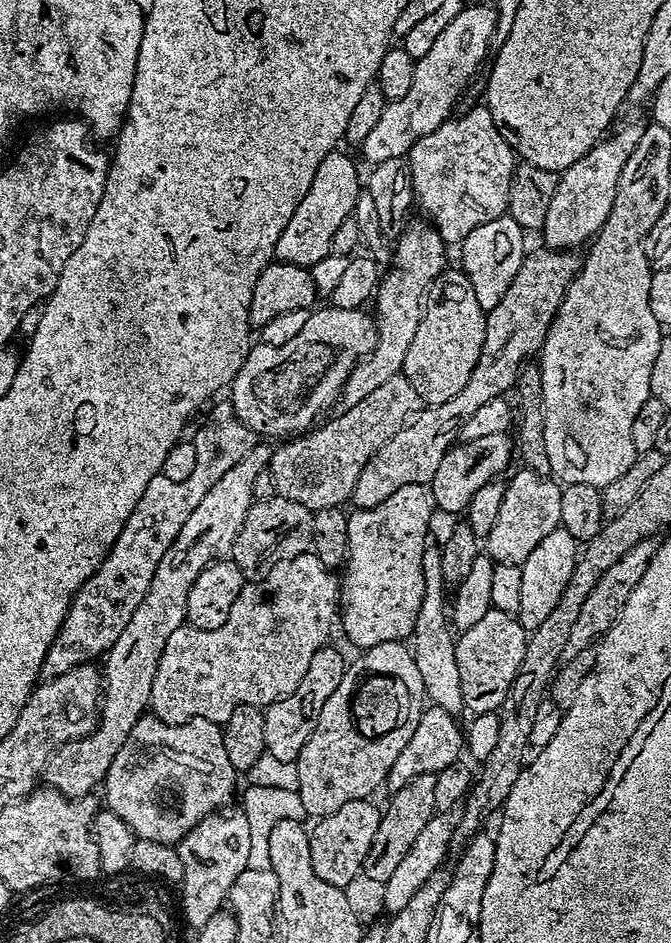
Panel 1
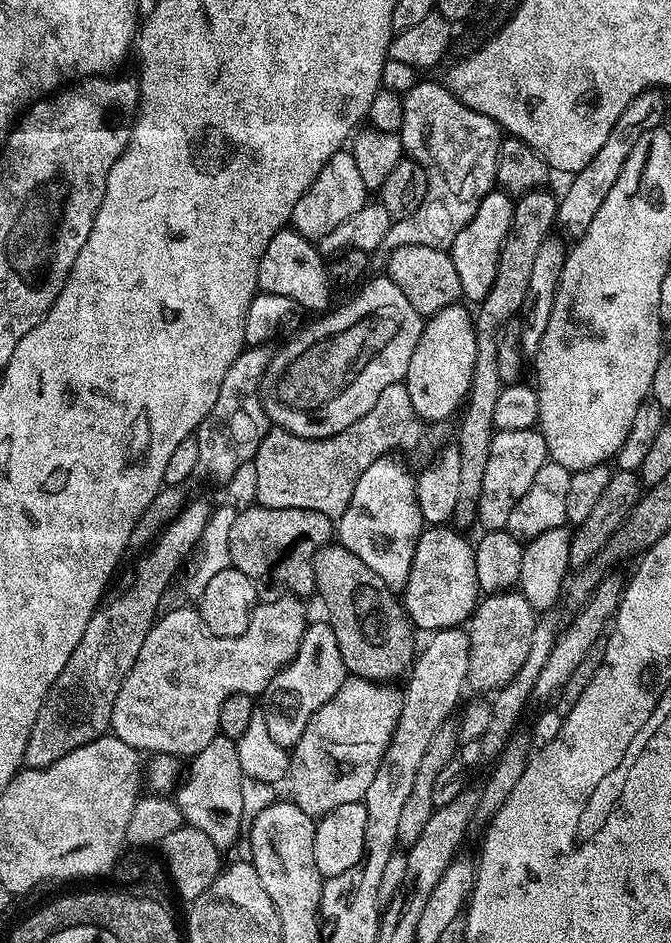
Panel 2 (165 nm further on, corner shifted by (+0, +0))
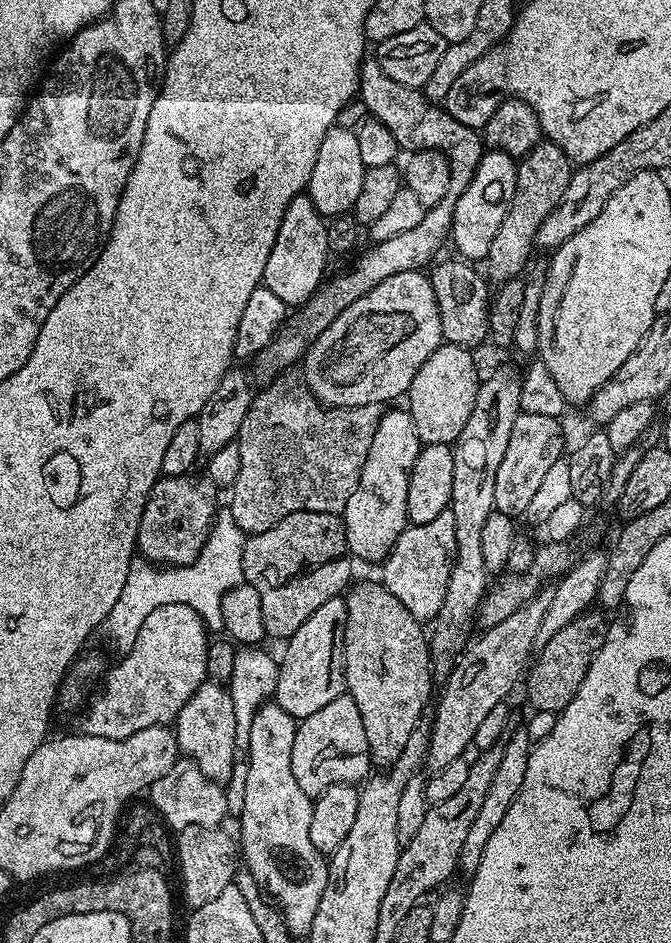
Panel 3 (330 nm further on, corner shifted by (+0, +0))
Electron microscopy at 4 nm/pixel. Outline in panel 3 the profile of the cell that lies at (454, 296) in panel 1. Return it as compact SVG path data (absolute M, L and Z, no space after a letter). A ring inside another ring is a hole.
M441 342L438 350L422 362L422 370L414 374L406 393L406 410L412 416L421 445L453 445L474 410L476 391L480 388L481 373L476 373L476 360L471 351L457 344Z

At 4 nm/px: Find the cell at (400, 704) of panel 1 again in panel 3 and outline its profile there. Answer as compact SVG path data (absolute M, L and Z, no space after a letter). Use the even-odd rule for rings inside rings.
M345 694L334 698L334 702L326 702L326 706L322 706L322 710L317 710L297 723L292 747L292 769L294 779L298 782L298 786L302 786L302 790L307 796L318 797L330 786L355 785L356 780L363 781L369 775L372 767L370 746L366 742L366 730L362 727L362 714L358 714L358 706L354 706L352 696Z

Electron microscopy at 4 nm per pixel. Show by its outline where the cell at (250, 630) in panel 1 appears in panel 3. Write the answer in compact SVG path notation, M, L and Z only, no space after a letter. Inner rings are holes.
M181 604L158 606L142 622L131 650L119 657L120 664L107 669L102 680L104 689L84 716L83 731L98 738L121 740L146 730L146 726L171 725L194 690L205 683L209 643L209 629L193 608Z

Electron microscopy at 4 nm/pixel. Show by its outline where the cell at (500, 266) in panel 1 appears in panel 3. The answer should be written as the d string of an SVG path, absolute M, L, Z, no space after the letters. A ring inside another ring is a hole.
M495 150L485 151L478 162L478 170L474 170L474 178L470 178L470 186L466 186L464 193L455 197L450 244L460 251L457 253L463 259L469 262L487 261L490 242L494 242L494 234L498 234L502 218L506 218L510 198L514 198L516 166L517 161L510 154Z

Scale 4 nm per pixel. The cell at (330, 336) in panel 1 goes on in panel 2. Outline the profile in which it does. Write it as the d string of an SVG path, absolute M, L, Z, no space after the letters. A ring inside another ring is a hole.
M380 274L377 280L371 280L359 289L361 292L353 300L346 301L341 308L325 311L319 318L313 319L316 321L312 325L309 323L301 327L287 341L289 344L269 359L264 377L260 379L260 401L275 427L311 440L333 436L346 430L346 426L354 426L354 422L358 422L358 418L362 418L362 414L378 402L386 386L403 381L426 320L418 314L418 310L414 310L414 306L410 306L410 298L406 298L406 294L402 294L402 290L398 290L396 283L387 275Z

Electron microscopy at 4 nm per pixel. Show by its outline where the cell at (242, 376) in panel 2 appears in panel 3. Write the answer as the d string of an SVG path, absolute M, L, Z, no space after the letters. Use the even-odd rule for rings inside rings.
M375 58L365 59L364 65L360 67L358 100L359 103L364 103L364 108L368 111L365 113L371 119L382 122L382 126L386 126L386 130L394 134L405 153L433 148L444 154L452 171L448 196L442 198L442 202L438 202L433 208L427 209L418 226L406 230L403 234L397 234L395 238L377 240L371 245L373 248L366 252L361 251L355 257L357 260L345 272L340 272L333 280L331 277L321 284L320 289L305 304L299 305L297 312L300 313L297 316L295 313L280 329L276 339L270 342L270 346L266 346L266 350L254 357L254 376L257 381L271 382L277 376L287 373L291 364L299 365L318 334L322 334L322 330L326 330L326 326L330 326L330 322L334 322L334 318L338 318L338 314L342 314L342 310L346 310L350 302L358 302L362 294L374 290L378 282L386 282L386 278L394 274L423 269L423 264L431 265L437 259L436 251L446 244L452 230L452 215L456 205L453 198L460 196L466 186L470 186L470 178L474 178L474 170L478 170L478 162L486 151L486 145L477 129L462 126L461 120L454 119L439 103L429 100L423 91L402 86L402 82L394 82L394 78L383 76Z

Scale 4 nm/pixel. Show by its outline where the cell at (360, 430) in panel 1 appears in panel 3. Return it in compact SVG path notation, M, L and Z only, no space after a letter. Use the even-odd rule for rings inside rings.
M281 374L267 385L265 392L257 391L252 405L242 422L238 437L241 452L241 470L230 487L234 522L245 534L270 530L282 518L295 512L343 513L350 494L362 478L362 466L366 466L366 454L370 454L370 442L374 442L374 430L383 418L385 409L379 404L326 408L314 398L299 375Z

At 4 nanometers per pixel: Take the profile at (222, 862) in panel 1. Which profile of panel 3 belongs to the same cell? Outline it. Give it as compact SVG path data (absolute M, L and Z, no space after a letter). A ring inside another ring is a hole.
M223 683L200 684L190 702L176 715L174 731L181 753L196 764L206 778L217 782L231 778L238 747L235 744L234 705Z

